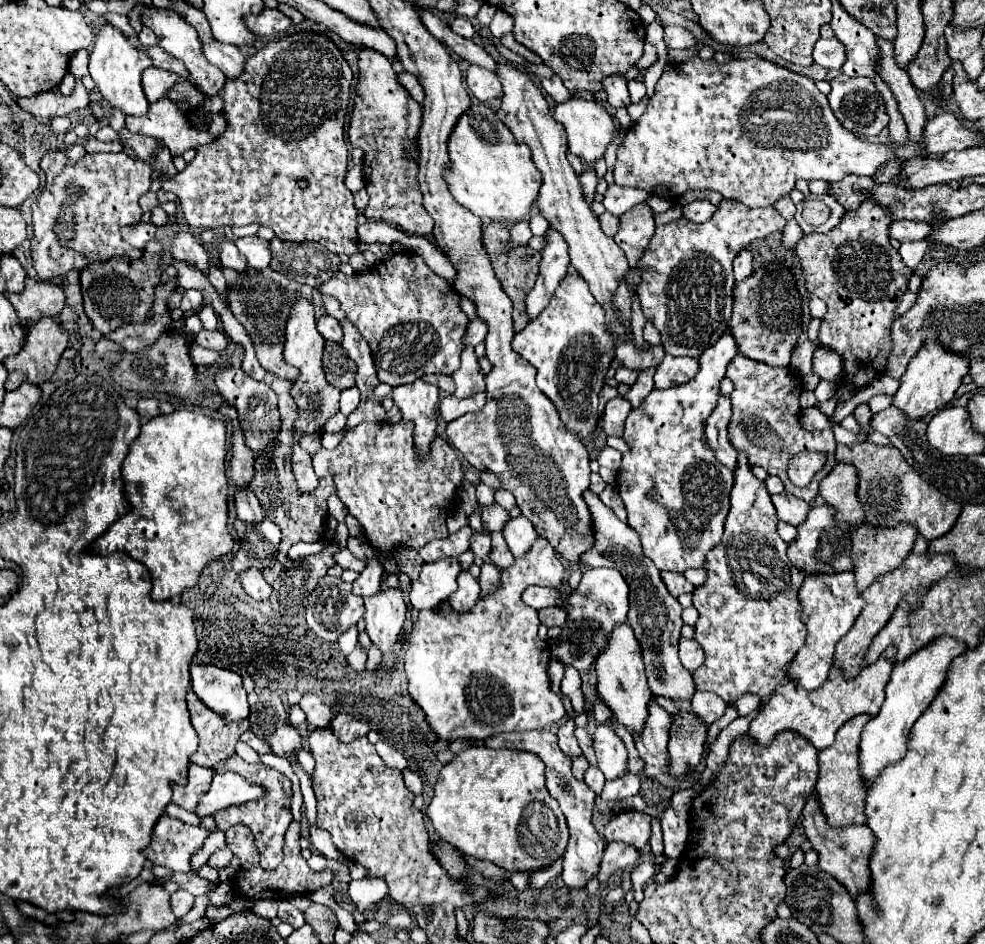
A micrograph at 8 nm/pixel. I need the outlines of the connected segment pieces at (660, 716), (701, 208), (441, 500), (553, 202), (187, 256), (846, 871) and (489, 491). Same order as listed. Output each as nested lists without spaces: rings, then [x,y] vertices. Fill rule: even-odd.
[[[651,700],[649,718],[645,722],[643,732],[635,734],[635,746],[639,750],[639,756],[645,760],[643,774],[659,782],[661,786],[671,788],[673,792],[681,792],[694,786],[695,782],[690,773],[679,778],[669,774],[669,754],[667,754],[669,726],[671,714],[665,712],[661,706],[657,706],[655,700]]]
[[[697,200],[697,202],[683,206],[683,216],[691,222],[705,222],[713,216],[713,212],[715,212],[715,206],[707,200]]]
[[[363,422],[351,428],[337,448],[321,448],[313,456],[313,468],[319,478],[333,478],[337,496],[349,514],[359,520],[369,544],[379,552],[393,554],[405,538],[413,550],[419,550],[433,538],[449,536],[445,518],[463,482],[461,460],[441,438],[435,438],[429,456],[417,458],[413,422]]]
[[[497,64],[497,78],[503,84],[503,104],[497,112],[497,116],[513,132],[517,142],[523,142],[531,148],[533,162],[543,174],[543,184],[539,190],[537,208],[539,208],[541,216],[549,220],[551,228],[557,230],[563,236],[563,240],[567,242],[571,266],[575,266],[575,270],[585,278],[593,296],[605,308],[605,312],[607,312],[605,322],[607,322],[609,332],[619,336],[625,332],[625,326],[617,320],[617,316],[613,312],[611,298],[613,298],[613,292],[617,290],[619,280],[625,278],[629,272],[629,264],[625,260],[625,254],[613,242],[613,238],[607,238],[601,232],[599,220],[589,210],[589,204],[585,202],[585,198],[581,194],[579,178],[575,176],[571,164],[565,158],[567,156],[565,130],[559,122],[553,120],[551,110],[549,110],[541,90],[533,84],[533,80],[529,78],[527,72],[521,72],[509,64]]]
[[[181,232],[175,236],[173,256],[179,262],[193,264],[197,270],[201,270],[205,276],[209,276],[209,254],[203,250],[201,244],[195,242],[195,238],[189,232]]]
[[[809,794],[803,812],[805,812],[803,828],[813,848],[819,852],[819,866],[835,880],[839,880],[851,896],[857,896],[861,890],[869,890],[871,886],[869,858],[875,840],[871,828],[867,824],[857,824],[857,826],[845,826],[845,830],[833,830],[833,826],[825,822],[825,814],[821,814],[821,806],[817,806],[817,798],[813,798],[813,794]]]
[[[477,482],[475,484],[475,490],[477,490],[477,502],[479,504],[493,504],[495,500],[493,500],[493,488],[489,488],[489,486],[485,486],[483,482]]]

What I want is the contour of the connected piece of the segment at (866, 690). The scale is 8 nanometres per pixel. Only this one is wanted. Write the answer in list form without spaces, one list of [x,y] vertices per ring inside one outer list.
[[[889,646],[877,662],[869,664],[867,668],[863,668],[855,678],[847,680],[841,670],[833,668],[829,674],[829,680],[819,686],[817,690],[801,690],[795,682],[787,682],[783,686],[779,686],[775,690],[775,694],[771,694],[771,698],[767,700],[767,704],[763,706],[763,710],[759,712],[759,716],[751,722],[749,726],[749,734],[761,744],[767,746],[773,736],[781,730],[795,730],[801,736],[805,736],[817,750],[823,750],[827,746],[833,744],[835,740],[835,732],[845,724],[845,720],[857,716],[857,714],[871,714],[877,716],[881,704],[883,704],[883,690],[885,684],[889,682],[893,664],[895,664],[895,654],[897,654],[897,646]]]

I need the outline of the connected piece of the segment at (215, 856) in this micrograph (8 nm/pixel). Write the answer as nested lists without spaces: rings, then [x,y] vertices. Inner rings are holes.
[[[225,846],[225,848],[221,848],[221,850],[215,850],[215,852],[211,854],[211,858],[209,858],[207,864],[213,866],[213,868],[225,868],[231,858],[233,858],[233,852]]]

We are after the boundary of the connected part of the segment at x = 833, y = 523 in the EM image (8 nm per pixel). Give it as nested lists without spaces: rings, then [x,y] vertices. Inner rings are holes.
[[[815,506],[811,508],[807,520],[797,526],[797,540],[789,544],[787,556],[789,560],[803,570],[805,574],[809,572],[823,572],[823,574],[833,574],[833,572],[845,572],[853,568],[851,562],[851,526],[845,522],[835,520],[835,510],[831,506]]]

